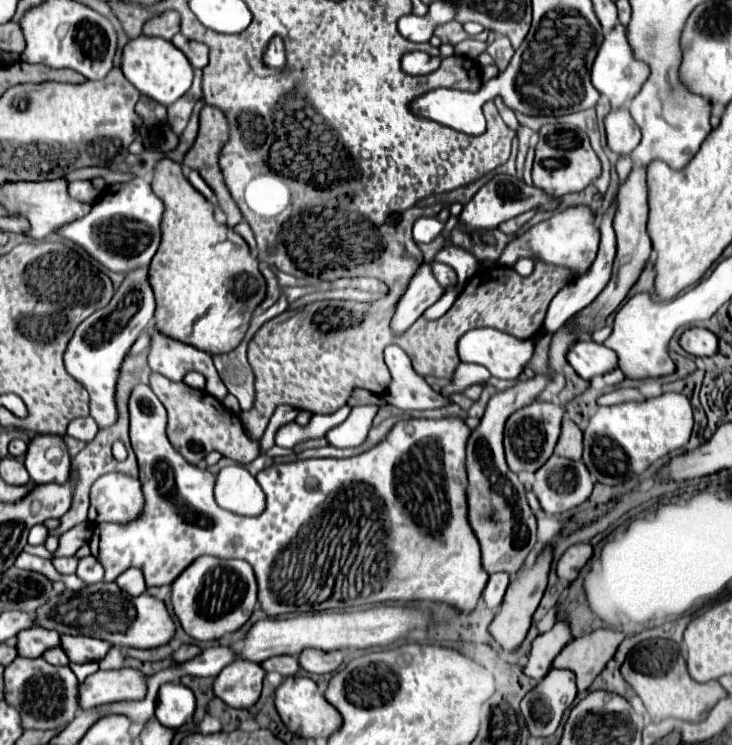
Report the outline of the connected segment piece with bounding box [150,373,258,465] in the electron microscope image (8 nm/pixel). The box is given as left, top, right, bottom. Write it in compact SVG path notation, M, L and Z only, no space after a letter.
M160 373L150 375L150 387L168 411L168 427L166 427L168 439L170 439L172 447L188 463L192 463L192 465L202 463L202 459L210 451L218 451L224 457L228 457L236 463L242 463L242 465L246 465L258 457L258 443L252 441L244 433L240 419L232 411L228 411L220 401L216 401L212 395L208 395L206 391L192 389L192 387L184 385L182 381L178 381L178 383L170 381L168 377L164 377Z

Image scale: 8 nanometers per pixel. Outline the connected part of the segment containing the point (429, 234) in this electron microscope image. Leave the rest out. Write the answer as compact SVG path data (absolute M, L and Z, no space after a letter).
M420 217L414 223L412 237L416 243L430 243L436 235L442 233L442 227L444 227L444 223L438 221L436 217Z

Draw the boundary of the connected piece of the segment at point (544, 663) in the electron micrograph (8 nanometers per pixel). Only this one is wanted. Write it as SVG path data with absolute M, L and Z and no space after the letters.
M556 621L554 627L542 635L538 635L532 641L532 651L530 651L530 659L524 667L524 673L528 677L534 679L542 679L550 667L554 657L562 651L562 647L566 643L572 641L572 633L570 633L570 625L566 621Z

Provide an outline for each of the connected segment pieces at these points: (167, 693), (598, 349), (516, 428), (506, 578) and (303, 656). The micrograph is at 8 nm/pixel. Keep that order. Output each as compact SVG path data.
M164 683L158 691L156 701L156 719L170 729L176 729L186 723L194 713L194 693L182 683Z
M578 341L568 351L568 363L576 369L582 379L592 379L596 375L606 375L618 367L618 355L608 347L588 341Z
M534 401L510 415L510 419L506 421L506 431L504 431L504 449L506 449L508 467L514 473L538 471L548 461L558 441L562 417L564 417L564 409L560 405L546 403L546 401Z
M494 573L494 575L490 575L488 585L486 585L486 589L484 589L484 595L482 595L484 603L486 603L490 609L498 609L498 607L500 607L508 583L510 583L510 575L508 575L508 573Z
M304 649L298 657L298 663L308 673L330 673L338 669L342 663L342 651L320 651L320 649Z

